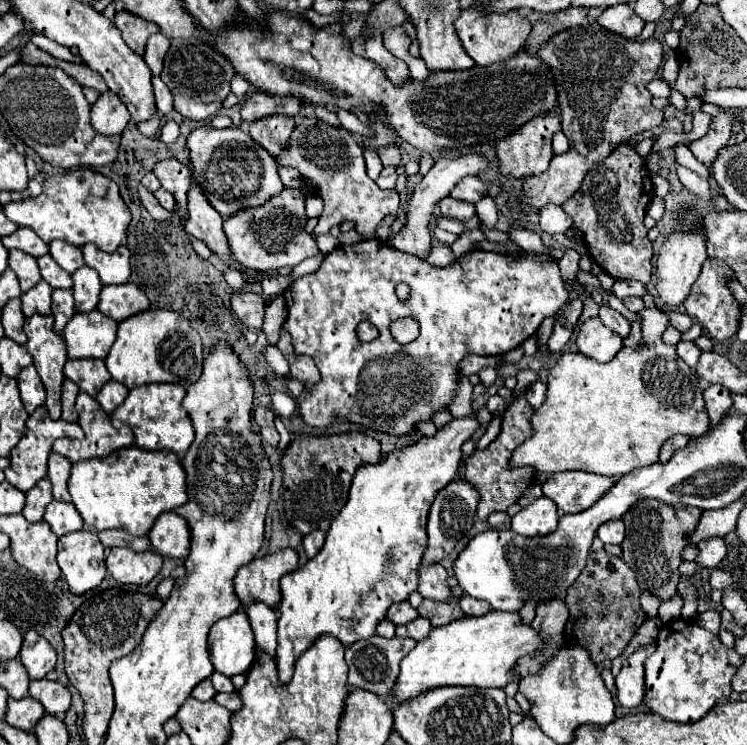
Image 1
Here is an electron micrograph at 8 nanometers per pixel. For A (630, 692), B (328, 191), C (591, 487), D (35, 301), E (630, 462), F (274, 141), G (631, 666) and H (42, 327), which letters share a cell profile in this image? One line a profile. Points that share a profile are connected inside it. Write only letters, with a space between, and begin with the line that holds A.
A G
B
C
D
E
F
H

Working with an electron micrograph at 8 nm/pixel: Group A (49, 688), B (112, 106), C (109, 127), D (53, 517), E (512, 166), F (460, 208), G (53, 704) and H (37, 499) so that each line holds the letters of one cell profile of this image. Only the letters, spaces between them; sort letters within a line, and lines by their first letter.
A G
B C
D
E
F
H

